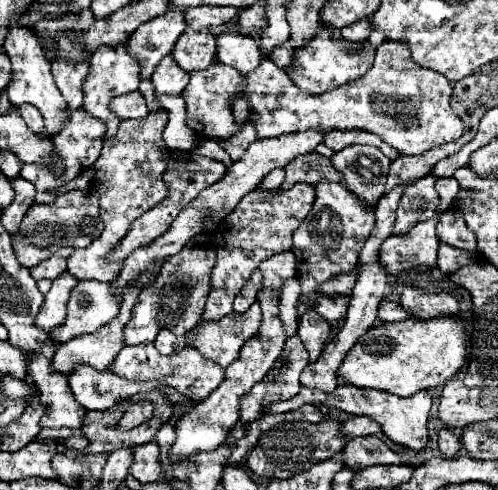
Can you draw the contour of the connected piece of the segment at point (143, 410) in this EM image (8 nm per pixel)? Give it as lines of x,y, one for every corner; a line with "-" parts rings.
150,401
132,403
132,405
126,409
126,413
122,415
118,427
120,427
120,429
132,429
132,427
144,423
146,419
150,419
150,417
152,417
152,411
154,411
154,407
152,407

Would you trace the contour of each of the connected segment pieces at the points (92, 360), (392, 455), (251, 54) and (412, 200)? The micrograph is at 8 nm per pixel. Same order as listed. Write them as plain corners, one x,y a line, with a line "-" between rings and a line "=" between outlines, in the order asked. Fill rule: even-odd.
132,289
130,293
126,293
126,295
124,295
124,303
120,305
118,317
114,317
114,321
110,321
108,325
104,325
104,327
98,329
96,333
78,335
78,337
62,343
62,345
56,349
56,353
54,353
54,361
52,361
54,369
58,369
58,371
64,373
64,375
70,375
72,369
78,369
78,365
90,365
90,367
94,367
94,369
98,369
98,371
108,369
108,365
114,361
118,349
122,349
122,329
124,329
124,325
126,325
128,319
130,319
130,313
132,313
132,307
134,307
134,303
136,303
136,299
138,299
138,293
140,293
138,289
=
374,435
368,437
354,437
348,441
346,449
342,449
346,467
352,469
366,469
366,467
374,467
374,465
394,465
406,463
404,455
398,455
396,451
392,451
384,439
378,439
=
226,27
226,31
216,37
216,47
218,61
238,69
242,75
252,73
260,65
258,43
248,35
240,35
232,27
=
428,173
426,177
420,177
418,181
414,181
404,189
398,211
396,211
394,233
406,233
416,223
436,215
436,209
440,205
440,197
434,187
436,181
438,177

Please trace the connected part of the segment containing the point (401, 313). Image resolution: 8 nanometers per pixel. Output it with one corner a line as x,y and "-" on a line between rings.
382,300
378,307
378,317
382,321
404,321
404,319
410,319
410,311
402,309
400,303

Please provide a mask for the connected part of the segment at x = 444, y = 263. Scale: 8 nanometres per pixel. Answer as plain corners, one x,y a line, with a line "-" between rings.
440,243
440,249
438,249
438,269
442,273
454,273
458,267
464,267
468,263
474,263
478,257
474,257
472,253
468,251
462,251
462,249
454,249
450,245
444,245

